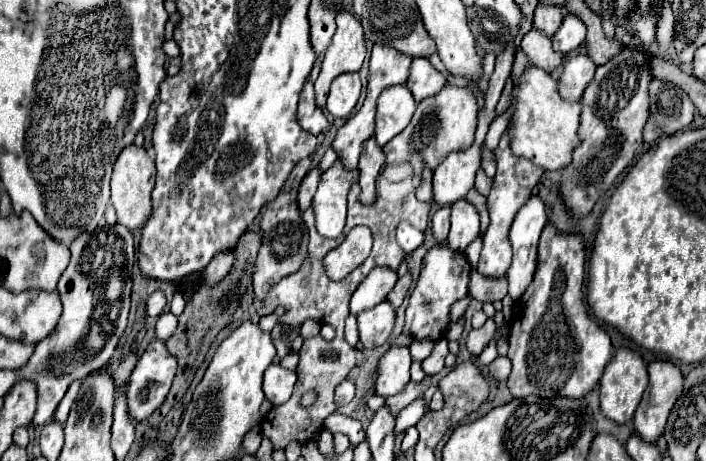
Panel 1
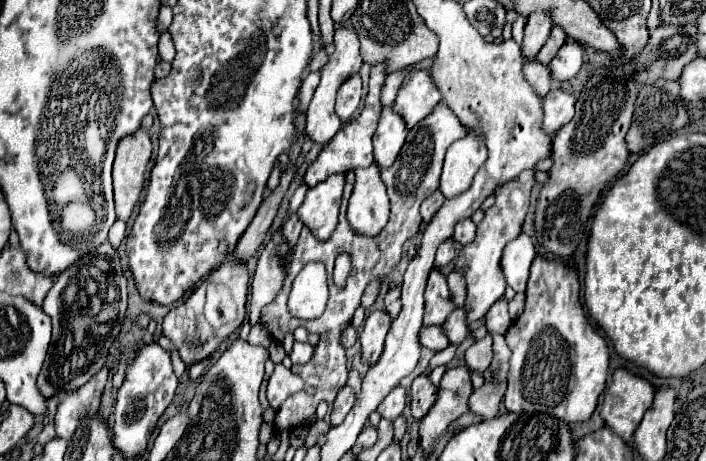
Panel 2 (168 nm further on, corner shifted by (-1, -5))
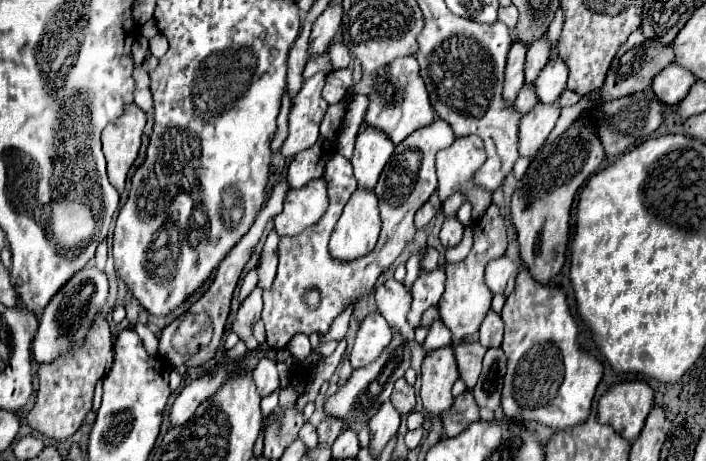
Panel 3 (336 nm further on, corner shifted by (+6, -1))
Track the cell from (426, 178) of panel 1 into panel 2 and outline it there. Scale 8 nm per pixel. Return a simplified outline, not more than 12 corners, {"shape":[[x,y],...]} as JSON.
{"shape":[[439,190],[423,200],[421,216],[425,224],[433,218],[443,202]]}

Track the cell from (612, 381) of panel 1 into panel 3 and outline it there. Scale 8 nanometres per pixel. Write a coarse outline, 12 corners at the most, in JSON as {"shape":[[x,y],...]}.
{"shape":[[624,380],[598,400],[598,422],[634,442],[654,390]]}

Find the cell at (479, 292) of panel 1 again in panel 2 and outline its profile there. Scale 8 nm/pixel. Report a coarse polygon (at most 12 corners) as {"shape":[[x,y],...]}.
{"shape":[[507,300],[489,308],[485,326],[489,334],[505,334],[511,318]]}

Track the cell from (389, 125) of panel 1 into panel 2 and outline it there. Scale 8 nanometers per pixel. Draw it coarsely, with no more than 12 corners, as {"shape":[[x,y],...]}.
{"shape":[[391,106],[373,136],[379,168],[391,168],[407,136]]}

